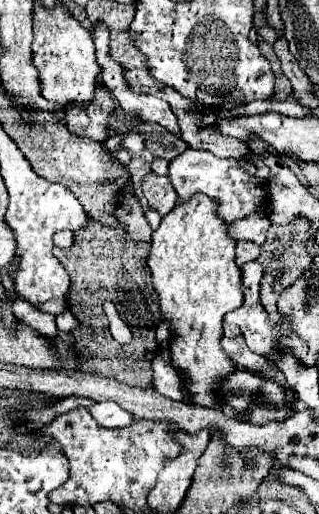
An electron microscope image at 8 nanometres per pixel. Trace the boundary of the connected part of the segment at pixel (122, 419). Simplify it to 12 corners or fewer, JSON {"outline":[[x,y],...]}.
{"outline":[[110,400],[96,402],[90,412],[106,428],[124,428],[132,414]]}

